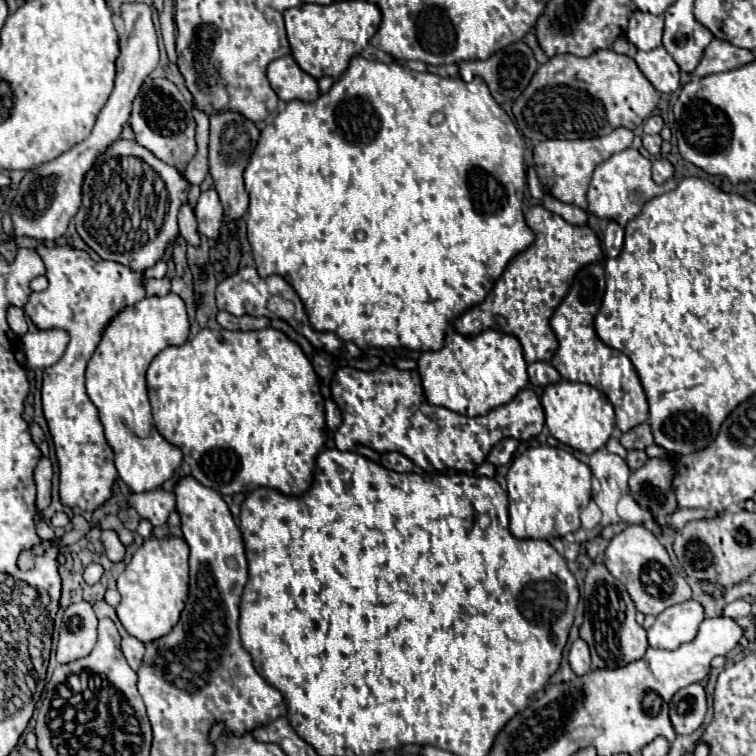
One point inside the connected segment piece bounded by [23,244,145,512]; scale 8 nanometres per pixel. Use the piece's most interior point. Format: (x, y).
(83, 296)

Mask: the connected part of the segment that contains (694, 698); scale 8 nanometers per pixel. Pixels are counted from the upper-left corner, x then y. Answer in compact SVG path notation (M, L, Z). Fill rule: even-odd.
M689 684L681 688L671 700L671 724L677 734L695 732L707 712L707 694L701 684Z

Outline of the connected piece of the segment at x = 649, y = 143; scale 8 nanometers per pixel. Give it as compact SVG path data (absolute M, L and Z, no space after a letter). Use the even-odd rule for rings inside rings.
M643 136L641 138L643 140L643 148L649 152L649 154L653 154L653 156L659 156L659 148L661 148L661 136Z

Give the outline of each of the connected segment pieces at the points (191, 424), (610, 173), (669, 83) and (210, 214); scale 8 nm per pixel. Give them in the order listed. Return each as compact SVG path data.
M203 328L193 340L187 340L181 346L167 346L163 352L159 352L153 358L153 362L147 370L147 390L149 390L155 428L169 444L177 446L183 452L183 460L191 468L191 476L197 478L203 486L213 488L219 494L239 494L239 492L247 492L247 490L265 486L265 488L279 490L287 496L299 496L311 486L315 458L325 444L323 396L319 392L319 378L317 378L311 362L301 352L301 348L293 340L289 340L281 330L263 328L263 330L253 330L253 332L231 332L231 330L223 330L223 328L221 330Z
M629 148L625 152L613 154L609 160L597 166L589 192L587 192L587 210L605 220L615 220L621 226L625 226L629 220L633 220L641 208L653 198L664 192L673 190L676 187L673 179L668 180L662 185L657 185L651 180L651 162L643 158L635 148Z
M663 46L651 50L651 52L641 52L637 50L635 54L635 62L639 66L639 70L645 74L645 78L659 90L659 92L675 92L679 88L679 66L675 64L675 60L667 54L667 50Z
M211 188L201 194L195 210L195 218L199 222L199 232L215 242L221 240L221 226L223 226L223 204L217 192Z

